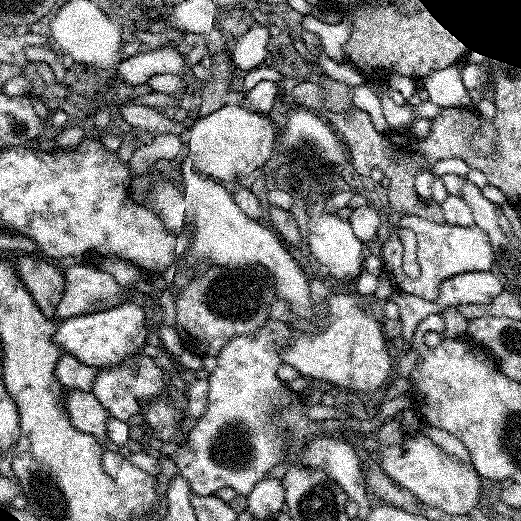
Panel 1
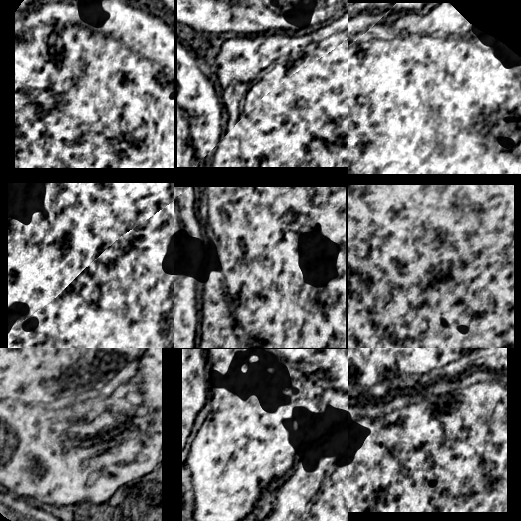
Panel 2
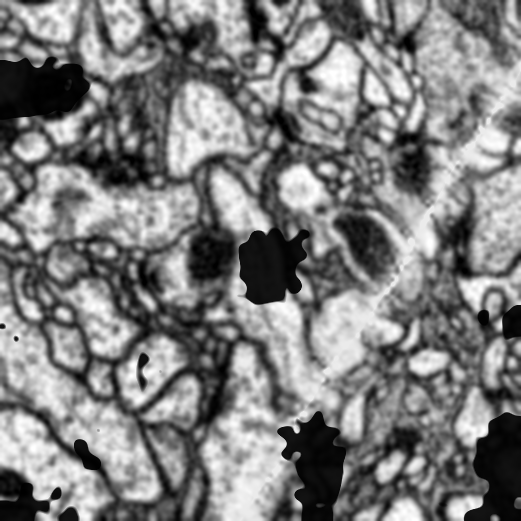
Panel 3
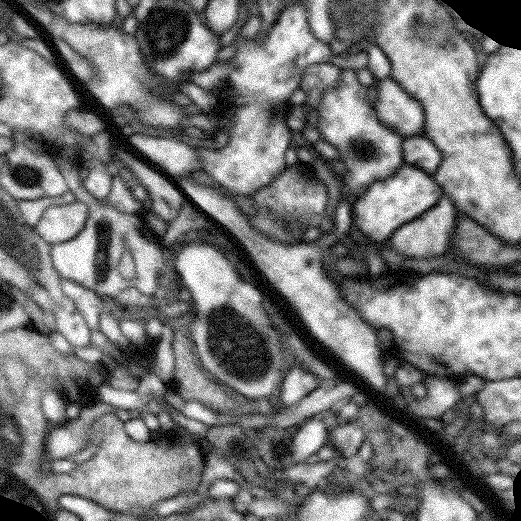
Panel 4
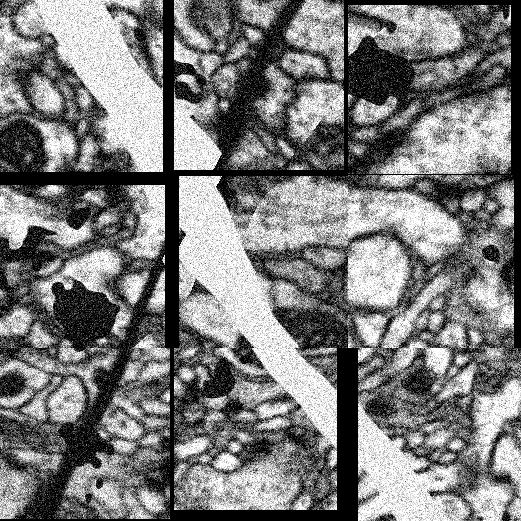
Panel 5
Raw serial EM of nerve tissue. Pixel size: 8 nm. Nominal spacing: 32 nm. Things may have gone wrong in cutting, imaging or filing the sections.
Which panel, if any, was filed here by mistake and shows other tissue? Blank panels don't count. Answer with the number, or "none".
2

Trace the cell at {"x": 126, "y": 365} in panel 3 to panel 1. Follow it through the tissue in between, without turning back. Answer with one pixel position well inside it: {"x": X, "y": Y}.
{"x": 103, "y": 339}

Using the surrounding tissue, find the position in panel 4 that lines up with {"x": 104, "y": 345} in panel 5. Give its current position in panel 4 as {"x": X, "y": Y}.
{"x": 138, "y": 197}

